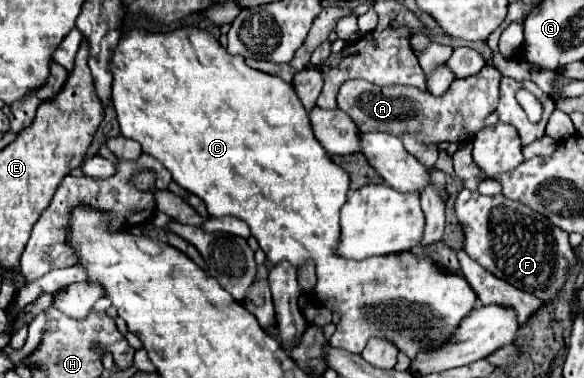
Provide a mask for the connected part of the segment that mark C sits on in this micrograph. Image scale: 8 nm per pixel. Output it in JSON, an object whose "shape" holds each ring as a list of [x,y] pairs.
{"shape":[[[180,28],[180,30],[168,32],[168,34],[150,34],[150,32],[140,32],[140,30],[128,32],[118,42],[118,46],[114,50],[114,56],[112,56],[112,62],[110,62],[110,72],[114,76],[114,80],[112,80],[112,102],[114,102],[114,108],[116,108],[116,114],[118,114],[118,124],[120,124],[122,136],[140,142],[144,152],[152,154],[156,160],[160,160],[170,170],[172,180],[176,184],[180,184],[188,192],[202,198],[210,216],[216,216],[216,218],[218,216],[236,216],[236,218],[244,220],[248,224],[252,236],[258,240],[260,248],[266,252],[266,258],[272,264],[286,260],[296,270],[300,270],[302,264],[306,264],[308,260],[314,262],[314,266],[316,266],[316,286],[314,286],[314,292],[312,292],[314,300],[318,304],[326,306],[330,312],[340,316],[340,320],[336,324],[336,332],[328,340],[334,348],[342,348],[342,350],[348,350],[352,354],[360,354],[364,350],[366,342],[372,336],[376,336],[376,338],[382,338],[382,340],[398,346],[400,352],[404,352],[410,360],[414,360],[420,350],[432,350],[432,348],[444,346],[444,342],[448,342],[448,338],[452,338],[460,320],[466,318],[466,314],[470,314],[472,308],[476,308],[478,296],[472,292],[466,278],[460,272],[444,270],[440,264],[436,264],[428,256],[416,256],[410,250],[406,250],[404,254],[374,256],[374,258],[366,258],[366,260],[360,260],[360,262],[358,260],[346,260],[346,258],[338,256],[338,252],[336,252],[338,242],[340,242],[340,220],[338,220],[338,216],[340,216],[342,204],[348,200],[350,174],[342,166],[334,164],[330,160],[330,156],[326,154],[326,150],[322,148],[322,144],[314,138],[312,128],[310,128],[310,120],[308,120],[308,112],[304,110],[302,102],[298,102],[298,96],[296,96],[292,84],[286,84],[278,76],[270,76],[270,74],[264,74],[260,70],[246,66],[242,56],[230,56],[218,44],[218,40],[212,34],[208,34],[204,30],[196,30],[196,28]]]}

